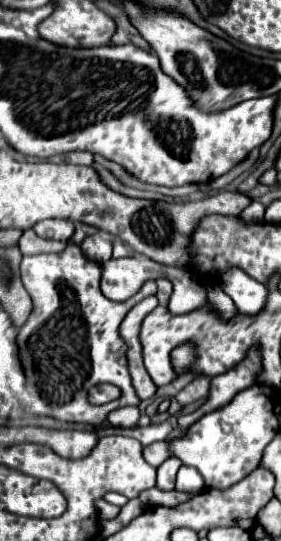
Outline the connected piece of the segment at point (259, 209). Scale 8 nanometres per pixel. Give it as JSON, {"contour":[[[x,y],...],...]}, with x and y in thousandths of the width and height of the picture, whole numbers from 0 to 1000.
{"contour":[[[893,373],[865,392],[858,392],[858,403],[872,403],[872,410],[893,410],[893,407],[936,407],[936,396],[943,396],[943,381],[929,373]]]}

